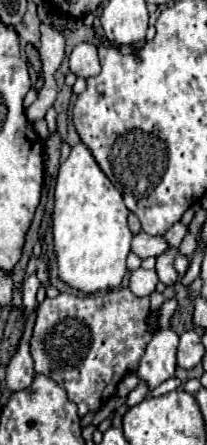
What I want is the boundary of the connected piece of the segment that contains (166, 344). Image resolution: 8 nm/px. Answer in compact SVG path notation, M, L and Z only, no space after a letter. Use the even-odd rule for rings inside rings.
M162 326L152 334L136 372L142 380L148 382L150 390L174 376L176 348L178 348L178 334L170 326Z

